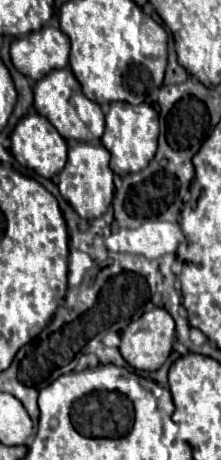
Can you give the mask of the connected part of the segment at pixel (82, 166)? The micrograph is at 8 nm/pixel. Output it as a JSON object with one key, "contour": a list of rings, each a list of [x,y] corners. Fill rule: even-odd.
{"contour":[[[75,142],[69,148],[69,158],[59,174],[61,196],[77,210],[81,218],[93,220],[107,212],[113,200],[113,170],[109,168],[109,152],[103,146],[93,146],[87,142]]]}

